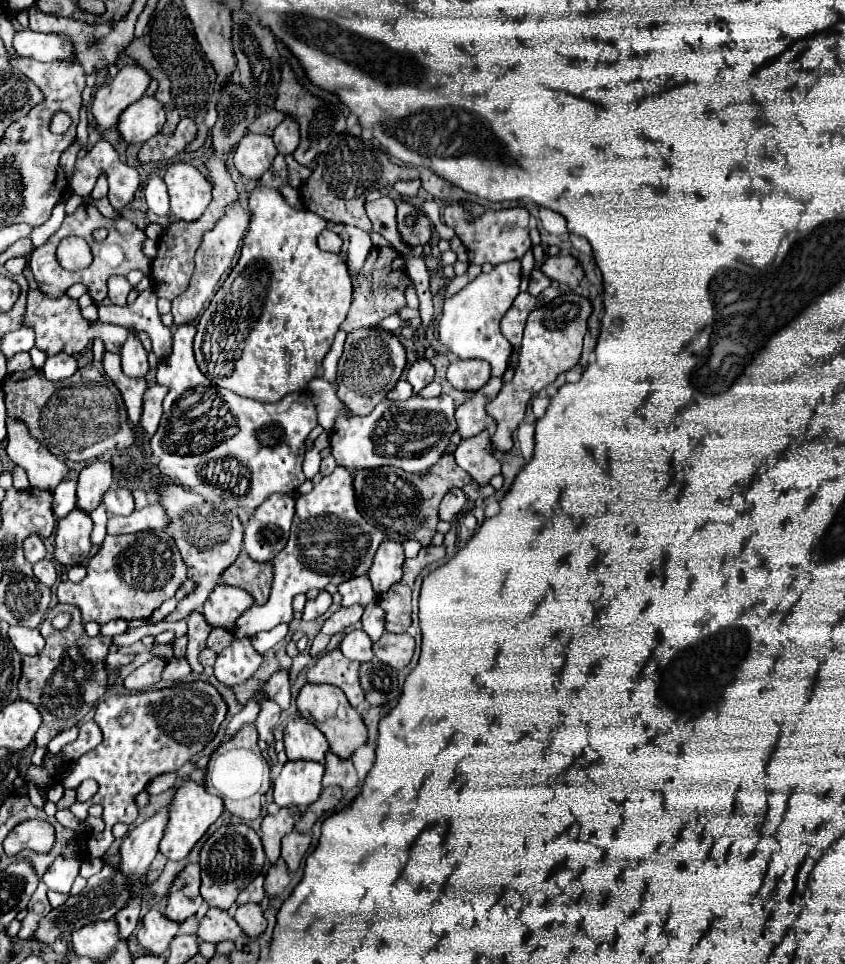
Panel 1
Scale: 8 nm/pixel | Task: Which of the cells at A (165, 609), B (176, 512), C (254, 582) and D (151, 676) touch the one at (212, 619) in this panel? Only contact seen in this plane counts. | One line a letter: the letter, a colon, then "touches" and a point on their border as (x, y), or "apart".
A: apart
B: touches (209, 594)
C: touches (240, 588)
D: apart

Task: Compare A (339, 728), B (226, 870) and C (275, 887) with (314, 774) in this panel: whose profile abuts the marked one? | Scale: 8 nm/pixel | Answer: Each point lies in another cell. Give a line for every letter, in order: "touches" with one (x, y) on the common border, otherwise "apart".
A: apart
B: apart
C: apart

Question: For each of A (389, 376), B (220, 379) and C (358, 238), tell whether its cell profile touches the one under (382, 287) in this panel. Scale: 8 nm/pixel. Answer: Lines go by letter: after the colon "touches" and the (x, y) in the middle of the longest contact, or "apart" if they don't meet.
A: touches (362, 327)
B: touches (351, 299)
C: touches (363, 261)

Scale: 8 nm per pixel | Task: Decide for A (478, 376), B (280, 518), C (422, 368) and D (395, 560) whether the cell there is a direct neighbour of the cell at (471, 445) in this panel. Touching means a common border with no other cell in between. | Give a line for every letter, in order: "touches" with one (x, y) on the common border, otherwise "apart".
A: apart
B: apart
C: apart
D: apart

